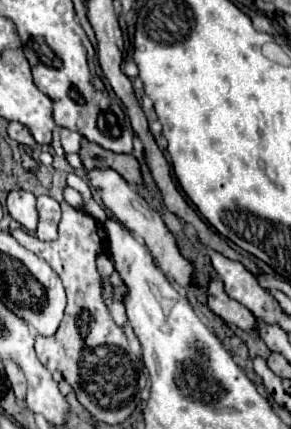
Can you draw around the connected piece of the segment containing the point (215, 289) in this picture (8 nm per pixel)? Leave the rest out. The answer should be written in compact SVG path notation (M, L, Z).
M211 280L209 284L209 298L207 298L209 308L223 318L227 324L233 324L237 328L241 328L243 332L257 332L253 330L253 322L257 322L257 318L251 314L249 308L241 306L237 300L229 298L223 290L223 282L221 280Z

